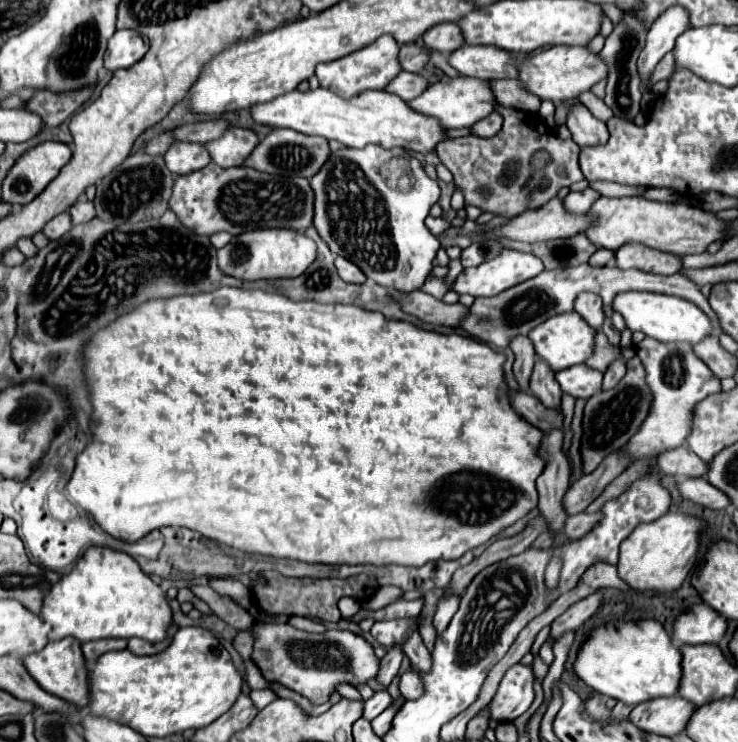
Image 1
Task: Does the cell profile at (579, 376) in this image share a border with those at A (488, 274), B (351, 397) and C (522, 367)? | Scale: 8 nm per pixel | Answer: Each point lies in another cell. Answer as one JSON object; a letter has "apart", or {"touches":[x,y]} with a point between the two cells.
{"A":"apart","B":"apart","C":"apart"}

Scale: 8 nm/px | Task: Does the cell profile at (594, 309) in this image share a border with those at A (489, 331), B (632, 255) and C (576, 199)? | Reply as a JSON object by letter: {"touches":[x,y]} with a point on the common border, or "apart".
{"A":{"touches":[590,292]},"B":"apart","C":"apart"}

